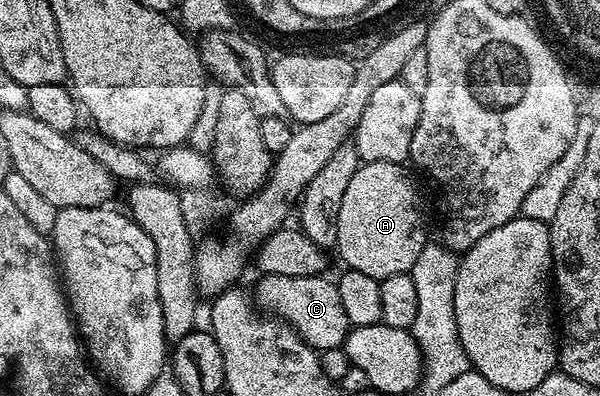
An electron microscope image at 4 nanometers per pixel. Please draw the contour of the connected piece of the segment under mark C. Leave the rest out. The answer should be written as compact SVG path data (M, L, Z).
M270 274L269 276L261 275L259 277L260 281L256 284L256 292L254 291L254 304L261 313L271 314L276 317L277 320L282 320L284 323L290 325L295 332L300 335L301 338L305 340L312 348L324 352L330 350L331 348L339 348L344 343L344 339L348 337L348 329L350 327L348 319L346 318L346 309L342 306L342 298L338 295L338 290L336 289L336 280L330 278L327 280L327 275L321 274L318 276L287 276L286 274Z

